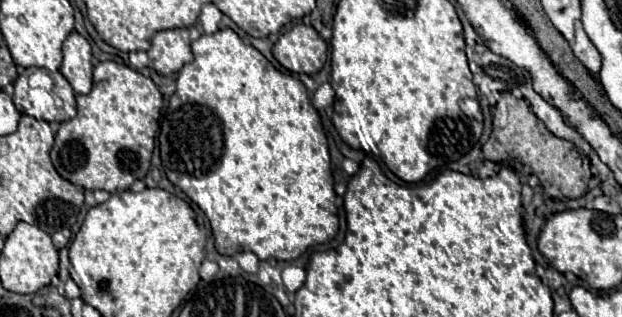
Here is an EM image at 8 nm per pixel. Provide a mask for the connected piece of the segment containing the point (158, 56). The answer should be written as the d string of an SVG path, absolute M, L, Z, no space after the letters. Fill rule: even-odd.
M173 28L173 30L161 30L153 36L149 54L149 66L157 70L163 76L169 76L171 72L179 72L185 64L193 60L191 52L191 40L187 28Z

